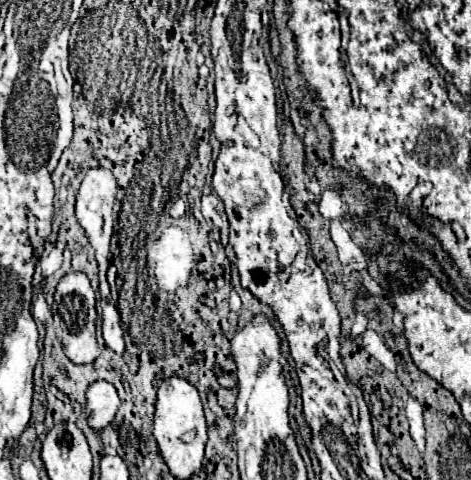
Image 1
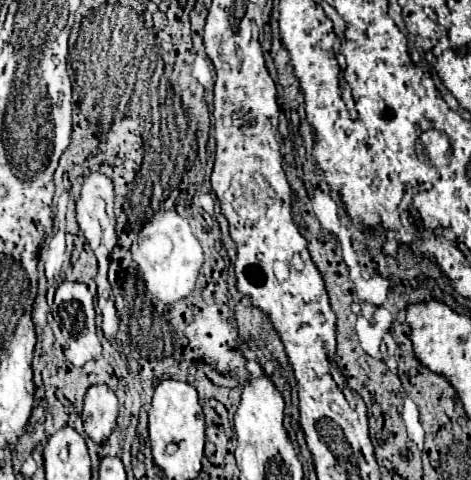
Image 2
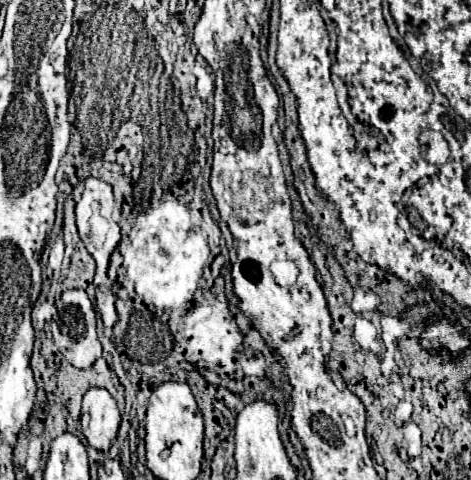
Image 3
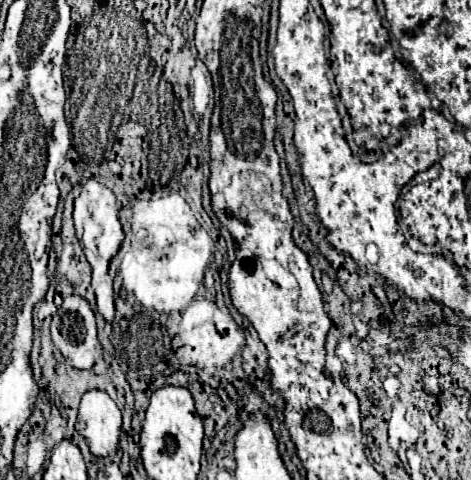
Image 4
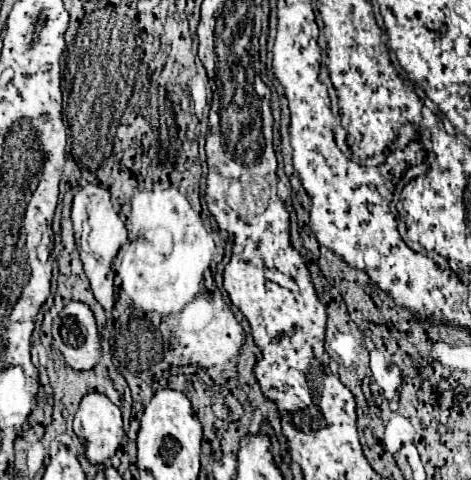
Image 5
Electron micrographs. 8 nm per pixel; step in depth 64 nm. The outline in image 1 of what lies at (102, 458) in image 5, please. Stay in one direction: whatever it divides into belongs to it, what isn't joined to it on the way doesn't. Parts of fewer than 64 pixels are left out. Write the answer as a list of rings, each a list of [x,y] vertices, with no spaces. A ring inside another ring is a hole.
[[[98,380],[88,386],[86,414],[88,414],[88,424],[94,430],[106,428],[114,420],[118,406],[120,406],[120,398],[114,384],[106,380]]]

